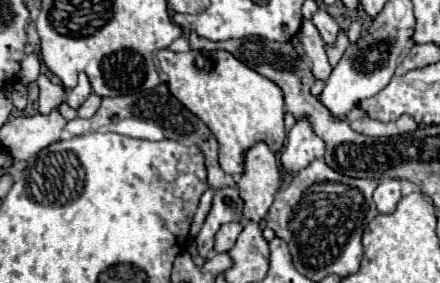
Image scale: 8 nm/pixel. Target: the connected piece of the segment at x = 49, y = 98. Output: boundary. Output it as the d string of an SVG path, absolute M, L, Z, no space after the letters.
M43 73L37 77L37 85L41 89L41 93L39 93L39 113L47 115L61 105L61 101L65 99L65 89L61 85L53 85L51 79Z

